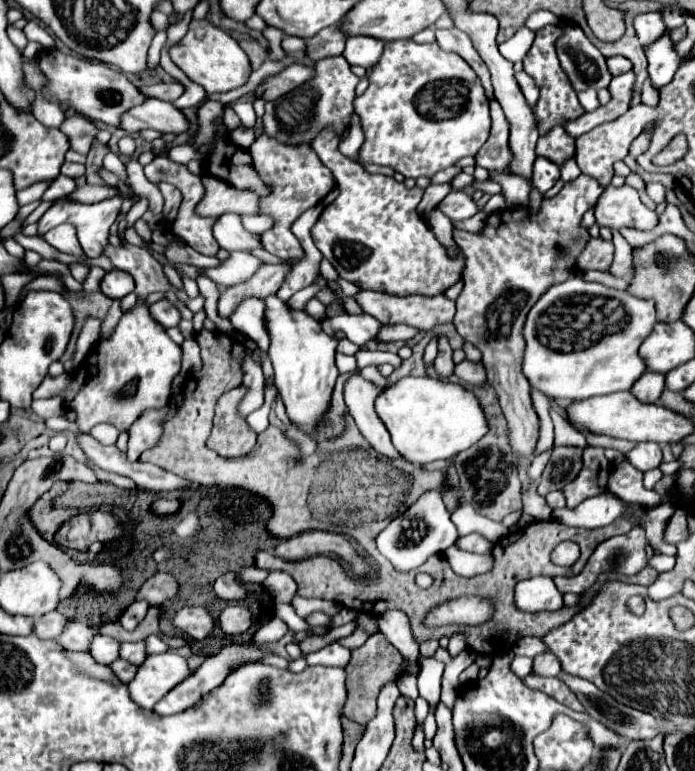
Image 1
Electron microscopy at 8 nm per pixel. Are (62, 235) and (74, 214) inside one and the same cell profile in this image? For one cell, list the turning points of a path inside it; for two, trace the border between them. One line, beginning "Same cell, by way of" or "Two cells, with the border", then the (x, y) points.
Two cells, with the border (41, 237), (49, 230), (64, 223), (72, 225), (76, 229), (77, 238), (82, 244), (84, 253)

